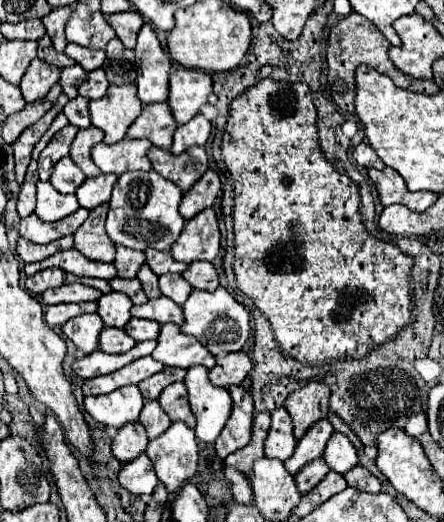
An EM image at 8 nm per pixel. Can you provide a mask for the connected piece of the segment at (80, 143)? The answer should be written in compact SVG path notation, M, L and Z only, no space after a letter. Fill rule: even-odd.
M89 127L85 131L79 131L71 143L71 159L73 163L87 175L87 177L97 177L101 171L93 165L91 161L91 147L103 141L103 131L97 127Z

